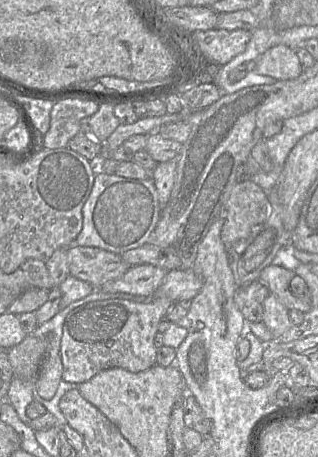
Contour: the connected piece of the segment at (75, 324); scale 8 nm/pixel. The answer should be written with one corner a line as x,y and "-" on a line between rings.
151,298
146,303
126,299
96,300
69,311
60,342
62,381
81,384
106,369
122,368
138,373
156,365
154,337
160,320
175,303
168,298

